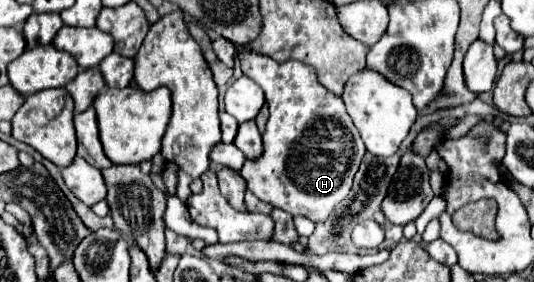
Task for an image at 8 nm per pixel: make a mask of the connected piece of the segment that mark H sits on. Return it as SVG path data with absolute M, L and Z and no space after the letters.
M237 46L237 56L241 62L241 70L245 76L259 82L265 92L265 100L269 106L269 120L263 133L263 156L257 160L247 160L241 168L241 176L247 182L247 188L263 202L269 202L275 208L281 208L293 216L307 216L313 222L325 222L335 206L345 200L351 190L353 176L361 164L365 144L355 128L351 116L345 110L345 104L339 96L329 92L317 80L317 72L313 66L303 64L299 60L289 60L277 64L271 56L251 50L249 46Z

